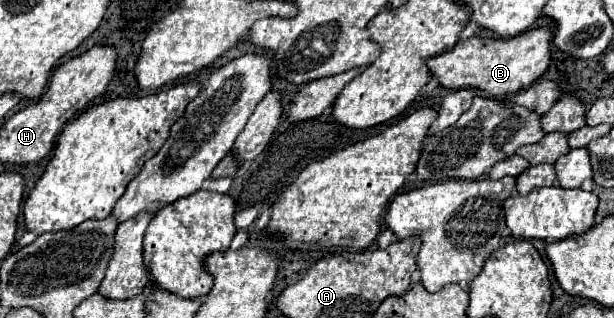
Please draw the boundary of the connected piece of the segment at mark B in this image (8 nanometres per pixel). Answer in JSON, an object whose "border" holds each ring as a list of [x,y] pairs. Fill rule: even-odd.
{"border":[[[536,27],[508,39],[474,35],[470,39],[458,41],[454,49],[428,59],[428,67],[432,75],[440,79],[442,87],[448,89],[476,87],[484,91],[488,97],[510,97],[520,93],[522,89],[528,89],[550,67],[552,35],[554,33],[550,27]]]}

